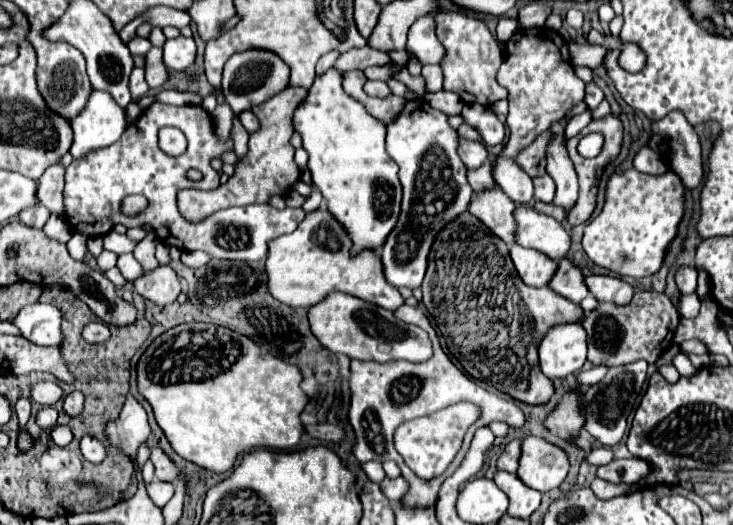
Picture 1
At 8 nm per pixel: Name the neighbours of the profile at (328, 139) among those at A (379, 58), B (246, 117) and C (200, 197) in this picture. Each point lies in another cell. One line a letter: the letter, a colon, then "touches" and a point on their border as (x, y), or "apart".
A: touches (339, 69)
B: apart
C: touches (295, 108)

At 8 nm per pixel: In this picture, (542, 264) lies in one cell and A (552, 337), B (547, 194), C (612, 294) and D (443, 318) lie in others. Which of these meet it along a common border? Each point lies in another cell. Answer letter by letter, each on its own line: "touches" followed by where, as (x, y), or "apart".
A: apart
B: apart
C: apart
D: touches (519, 276)

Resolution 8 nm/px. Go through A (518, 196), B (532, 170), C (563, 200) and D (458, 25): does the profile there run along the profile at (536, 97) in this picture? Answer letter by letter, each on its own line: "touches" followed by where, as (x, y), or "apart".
A: touches (507, 157)
B: touches (530, 143)
C: touches (554, 122)
D: touches (496, 77)

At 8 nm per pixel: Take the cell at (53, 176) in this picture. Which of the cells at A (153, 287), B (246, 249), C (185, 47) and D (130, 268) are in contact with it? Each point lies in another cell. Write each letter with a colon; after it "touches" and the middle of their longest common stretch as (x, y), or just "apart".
A: apart
B: touches (63, 192)
C: apart
D: apart

